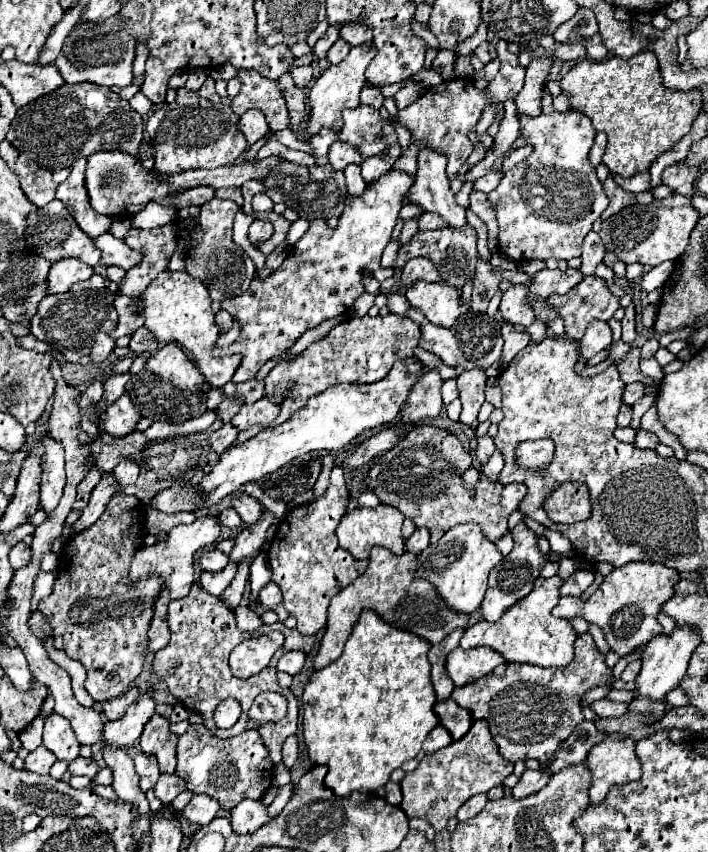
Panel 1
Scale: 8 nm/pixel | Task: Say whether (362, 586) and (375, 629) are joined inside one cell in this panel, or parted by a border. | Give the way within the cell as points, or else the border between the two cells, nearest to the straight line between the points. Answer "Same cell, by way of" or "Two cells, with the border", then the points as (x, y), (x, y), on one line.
Two cells, with the border (349, 638), (350, 632), (358, 621), (360, 614), (367, 609), (375, 611), (384, 622), (390, 623), (390, 626), (403, 629)

